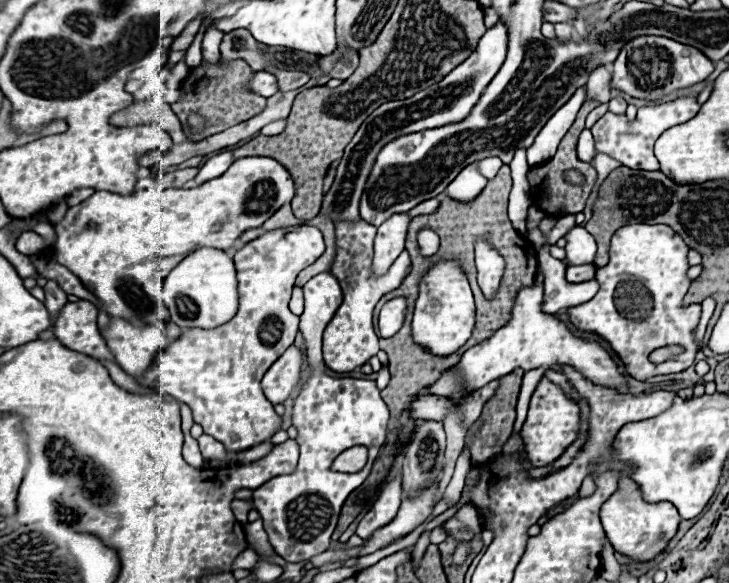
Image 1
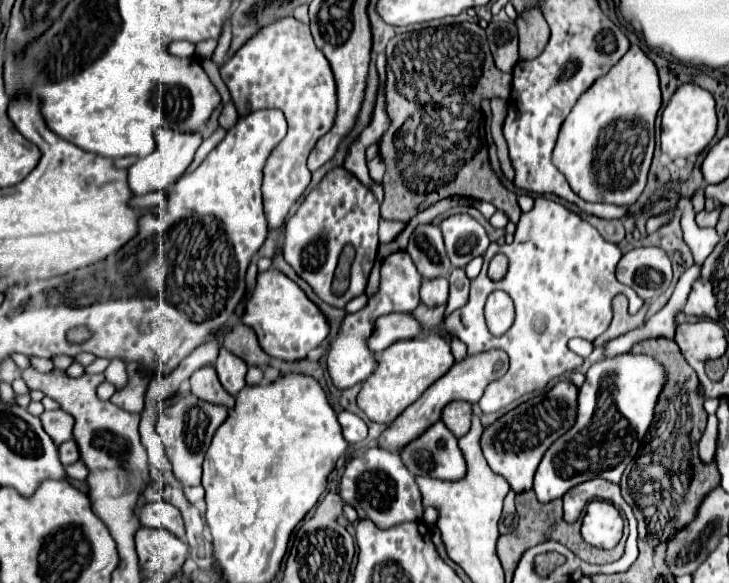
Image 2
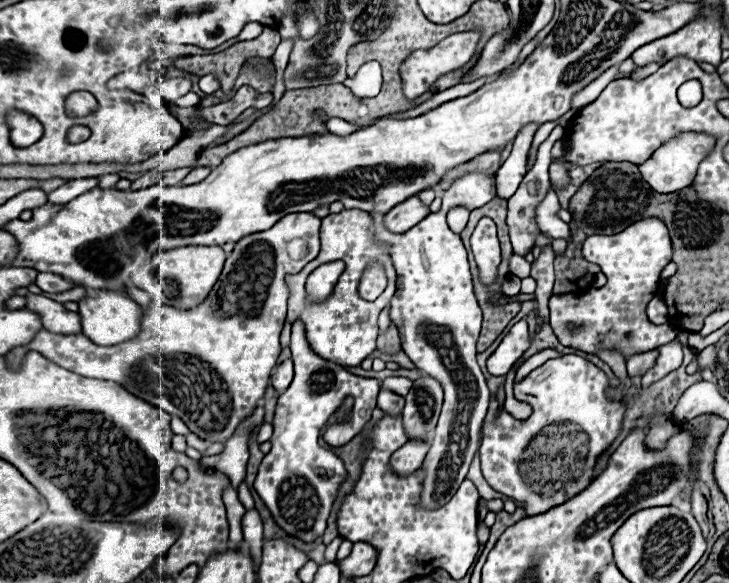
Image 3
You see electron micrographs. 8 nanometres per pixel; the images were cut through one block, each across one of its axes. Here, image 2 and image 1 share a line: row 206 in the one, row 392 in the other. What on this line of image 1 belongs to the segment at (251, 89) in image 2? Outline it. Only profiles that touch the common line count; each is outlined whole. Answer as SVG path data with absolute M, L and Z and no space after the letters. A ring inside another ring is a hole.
M290 346L264 374L262 390L272 404L282 404L300 380L302 372L302 352Z

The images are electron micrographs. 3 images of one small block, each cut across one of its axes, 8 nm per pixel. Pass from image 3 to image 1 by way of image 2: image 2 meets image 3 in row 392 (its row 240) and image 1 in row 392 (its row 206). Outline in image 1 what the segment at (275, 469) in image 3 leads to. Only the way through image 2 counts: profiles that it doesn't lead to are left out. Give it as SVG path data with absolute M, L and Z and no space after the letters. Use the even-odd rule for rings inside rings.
M320 272L312 276L302 290L306 306L300 316L300 332L306 344L304 354L310 376L306 384L302 384L292 408L292 426L298 430L296 442L300 446L300 458L292 474L274 476L254 490L254 508L264 520L268 540L276 554L288 562L308 560L316 554L322 554L330 546L330 536L336 528L340 508L348 494L356 490L370 474L378 450L384 444L388 426L388 408L380 398L380 390L376 388L374 380L332 378L324 370L322 332L342 300L338 280L330 272ZM352 446L368 448L366 468L356 474L334 472L334 458Z

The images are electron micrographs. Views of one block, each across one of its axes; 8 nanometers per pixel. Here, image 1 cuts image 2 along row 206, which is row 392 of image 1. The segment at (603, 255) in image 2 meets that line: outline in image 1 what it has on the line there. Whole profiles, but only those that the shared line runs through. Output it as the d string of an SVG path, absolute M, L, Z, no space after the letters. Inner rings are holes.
M542 378L538 382L534 394L532 394L530 410L528 410L526 422L524 422L522 432L520 432L526 462L532 468L552 464L576 440L578 430L580 430L580 408L578 408L578 404L574 400L570 400L560 386L552 384L548 378Z

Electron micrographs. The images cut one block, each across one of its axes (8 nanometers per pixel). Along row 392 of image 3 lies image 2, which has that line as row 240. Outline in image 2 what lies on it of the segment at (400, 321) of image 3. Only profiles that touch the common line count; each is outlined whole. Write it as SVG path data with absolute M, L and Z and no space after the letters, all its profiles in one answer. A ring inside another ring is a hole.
M454 214L440 224L446 254L454 268L464 268L472 258L482 256L490 244L486 230L468 214Z

